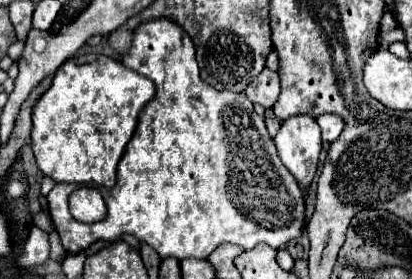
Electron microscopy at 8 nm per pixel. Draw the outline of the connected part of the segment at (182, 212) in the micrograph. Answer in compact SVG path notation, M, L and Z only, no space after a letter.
M156 19L156 21L150 21L150 23L144 23L138 27L138 31L134 33L134 41L132 41L132 49L128 55L122 57L122 65L126 65L128 69L132 71L138 71L140 75L148 77L150 81L154 81L156 85L156 97L146 105L146 109L140 113L140 119L138 119L138 129L132 137L132 141L126 145L126 151L118 163L118 179L116 179L116 185L112 189L100 189L98 191L102 193L104 197L104 203L106 203L106 217L98 223L92 223L92 225L86 225L86 223L80 223L76 221L69 212L68 201L70 193L76 191L80 185L70 185L70 183L56 183L56 187L48 193L48 207L50 207L50 217L52 217L52 223L56 227L56 231L60 233L60 239L62 239L62 245L68 253L80 253L84 249L88 249L92 243L96 241L106 241L106 243L114 243L118 241L122 235L130 233L134 235L138 241L142 243L148 243L152 249L156 249L156 253L166 259L166 257L174 257L178 261L186 259L186 257L194 257L194 259L208 259L208 255L222 243L234 243L234 245L240 245L242 249L252 249L256 247L258 243L266 243L274 249L280 249L284 247L286 243L290 243L292 239L298 239L300 233L302 233L302 227L304 227L304 199L302 199L302 191L298 187L298 181L292 177L292 173L284 167L284 163L280 161L278 153L276 153L276 145L264 125L264 117L256 115L254 109L252 109L252 103L248 101L248 97L244 93L230 93L230 91L214 91L210 85L206 85L202 79L200 79L200 73L198 73L198 63L196 63L196 57L194 57L194 45L192 45L192 39L190 35L184 33L184 29L180 29L176 23L168 21L168 19Z

